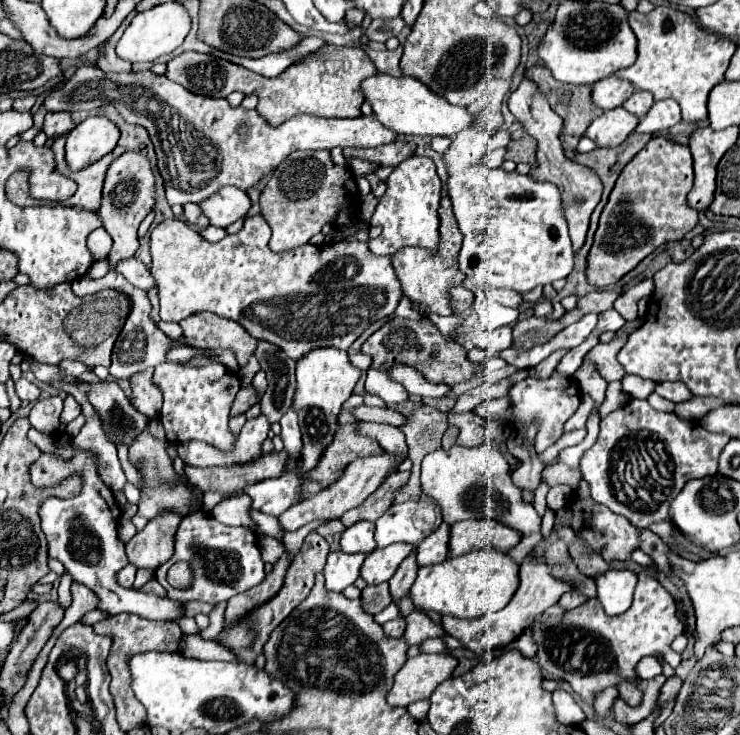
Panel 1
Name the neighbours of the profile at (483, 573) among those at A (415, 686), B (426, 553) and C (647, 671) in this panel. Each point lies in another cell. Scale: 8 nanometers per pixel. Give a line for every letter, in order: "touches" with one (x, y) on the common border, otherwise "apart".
A: apart
B: touches (433, 564)
C: apart

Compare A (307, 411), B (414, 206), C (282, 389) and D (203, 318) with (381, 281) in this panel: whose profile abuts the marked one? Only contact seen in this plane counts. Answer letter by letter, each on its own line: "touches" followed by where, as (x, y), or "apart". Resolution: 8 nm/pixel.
A: touches (322, 346)
B: touches (376, 254)
C: touches (278, 347)
D: touches (222, 317)

